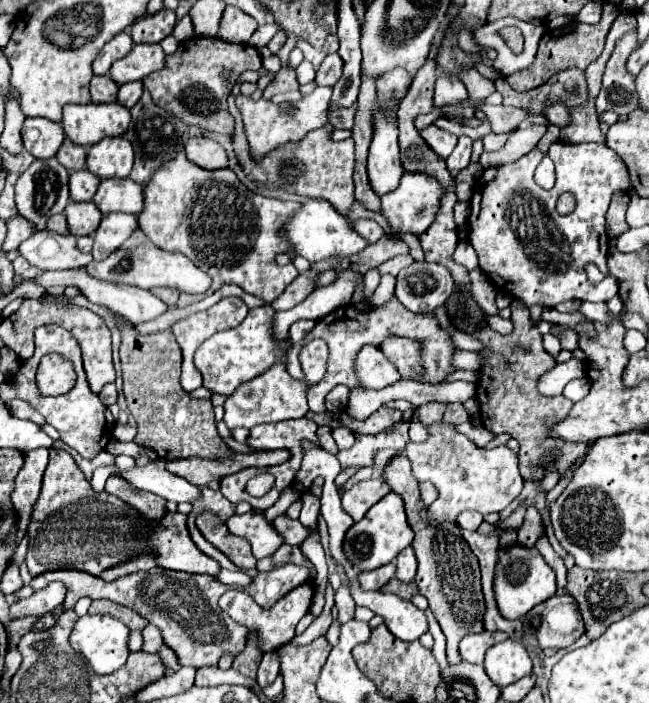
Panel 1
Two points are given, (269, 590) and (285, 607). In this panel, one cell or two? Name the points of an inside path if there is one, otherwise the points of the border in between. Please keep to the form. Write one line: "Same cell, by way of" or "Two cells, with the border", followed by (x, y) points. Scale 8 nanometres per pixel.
Two cells, with the border (248, 594), (254, 598), (259, 607), (272, 607), (281, 597), (294, 590)

